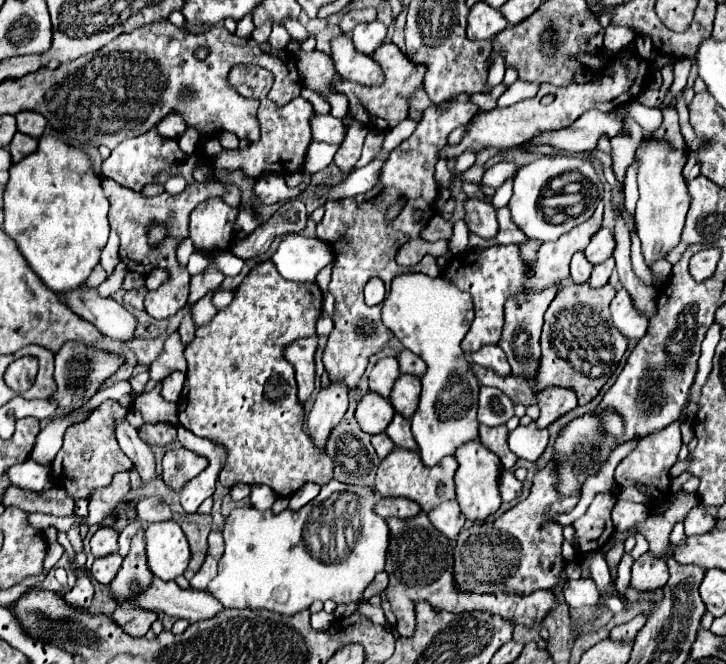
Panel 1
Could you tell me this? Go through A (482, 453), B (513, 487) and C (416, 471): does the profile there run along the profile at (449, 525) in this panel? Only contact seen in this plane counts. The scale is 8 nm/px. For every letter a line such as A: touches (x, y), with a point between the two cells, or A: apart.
A: touches (460, 509)
B: apart
C: touches (441, 503)

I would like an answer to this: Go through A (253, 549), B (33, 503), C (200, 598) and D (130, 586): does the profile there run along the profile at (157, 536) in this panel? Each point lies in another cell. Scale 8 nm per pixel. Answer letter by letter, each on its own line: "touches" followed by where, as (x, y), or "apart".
A: apart
B: apart
C: touches (163, 579)
D: touches (146, 554)

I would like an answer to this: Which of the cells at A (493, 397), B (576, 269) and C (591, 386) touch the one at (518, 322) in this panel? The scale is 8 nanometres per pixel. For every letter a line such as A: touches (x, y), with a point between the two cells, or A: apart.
A: apart
B: apart
C: touches (539, 344)

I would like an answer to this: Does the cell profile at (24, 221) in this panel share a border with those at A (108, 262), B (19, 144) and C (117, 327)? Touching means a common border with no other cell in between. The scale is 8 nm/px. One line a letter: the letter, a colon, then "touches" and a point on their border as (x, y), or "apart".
A: touches (104, 246)
B: touches (29, 154)
C: touches (73, 289)

